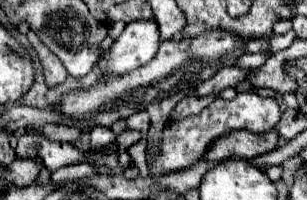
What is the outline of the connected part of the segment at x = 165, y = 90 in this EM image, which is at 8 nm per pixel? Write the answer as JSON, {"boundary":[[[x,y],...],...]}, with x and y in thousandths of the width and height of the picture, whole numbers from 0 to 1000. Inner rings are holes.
{"boundary":[[[687,155],[642,195],[603,195],[603,205],[524,205],[518,255],[492,315],[453,335],[453,355],[407,365],[394,385],[355,385],[336,395],[316,435],[296,435],[290,455],[231,465],[205,485],[199,515],[179,525],[179,545],[205,555],[205,575],[231,585],[244,605],[244,635],[309,635],[309,625],[368,625],[375,585],[414,585],[446,555],[479,555],[492,585],[492,645],[485,645],[485,705],[498,745],[518,745],[524,715],[524,655],[537,645],[544,575],[564,555],[564,535],[609,475],[629,465],[629,445],[700,375],[713,345],[746,335],[779,275],[792,275],[785,225],[798,205],[779,195],[759,165],[733,155]]]}

